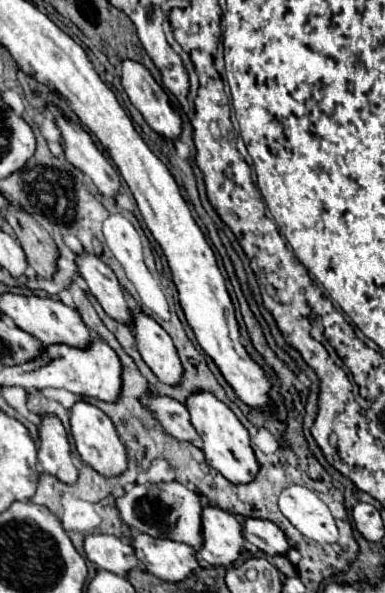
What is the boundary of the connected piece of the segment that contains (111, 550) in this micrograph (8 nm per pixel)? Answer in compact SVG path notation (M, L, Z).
M108 534L86 536L84 552L90 562L94 562L98 568L108 570L116 576L126 576L126 572L138 564L136 556L132 554L132 546Z

